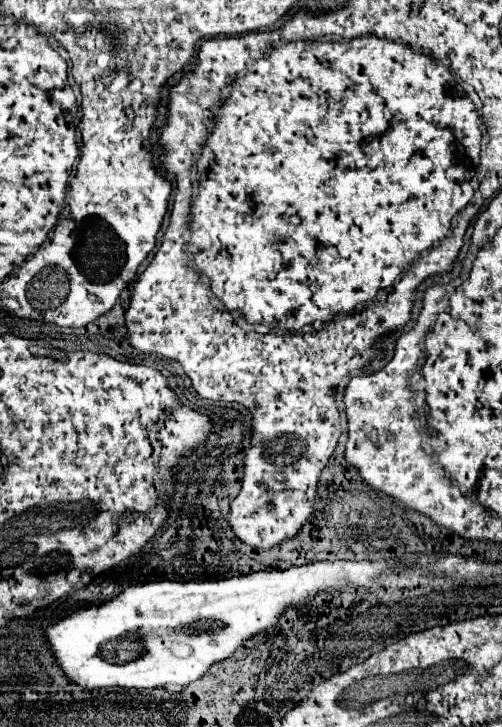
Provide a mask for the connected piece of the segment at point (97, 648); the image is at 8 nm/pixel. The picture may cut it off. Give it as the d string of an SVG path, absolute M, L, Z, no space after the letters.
M340 559L312 561L286 569L268 569L222 581L150 581L130 585L118 597L100 603L98 607L80 609L54 625L48 625L44 629L44 637L60 671L80 689L152 689L166 685L188 685L200 679L210 665L230 657L246 639L270 629L282 615L284 607L312 599L318 591L330 589L332 581L340 581L342 585L350 587L368 587L370 583L370 579L364 577L360 563Z

